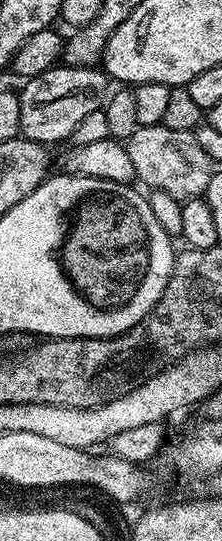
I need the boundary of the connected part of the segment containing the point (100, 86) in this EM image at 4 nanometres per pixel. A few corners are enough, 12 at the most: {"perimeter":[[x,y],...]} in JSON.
{"perimeter":[[57,65],[19,88],[23,138],[71,140],[106,75]]}

